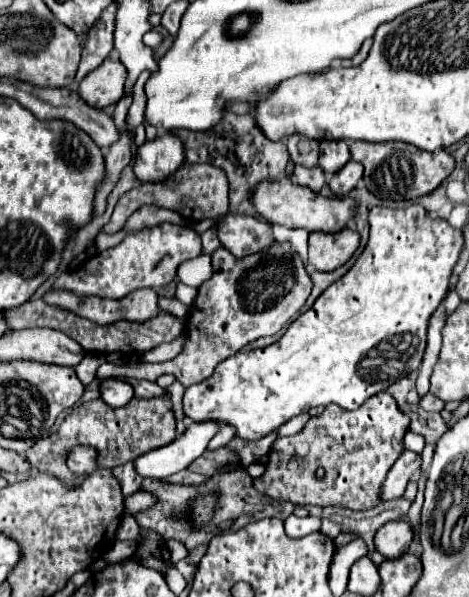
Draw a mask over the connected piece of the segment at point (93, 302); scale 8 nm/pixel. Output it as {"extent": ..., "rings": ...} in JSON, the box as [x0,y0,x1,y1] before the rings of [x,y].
{"extent":[43,288,163,326],"rings":[[[139,288],[119,300],[87,298],[81,302],[79,298],[75,298],[75,294],[65,294],[65,292],[45,292],[43,300],[47,304],[79,312],[83,318],[89,318],[91,322],[101,326],[119,320],[147,322],[149,318],[155,318],[157,314],[163,312],[157,302],[159,296],[151,288]]]}

